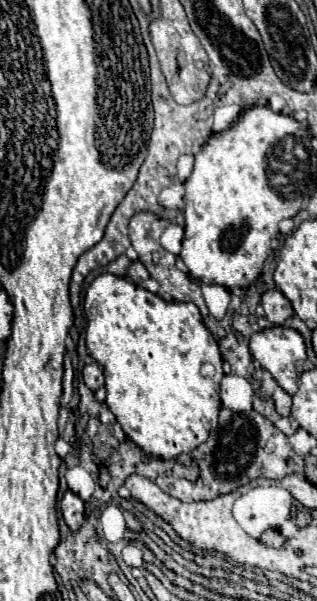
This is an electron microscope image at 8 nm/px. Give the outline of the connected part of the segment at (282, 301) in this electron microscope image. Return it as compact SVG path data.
M266 290L260 298L260 304L262 304L262 310L264 310L264 316L272 322L272 324L284 324L284 320L288 316L294 316L292 312L292 304L288 304L288 298L278 290Z

